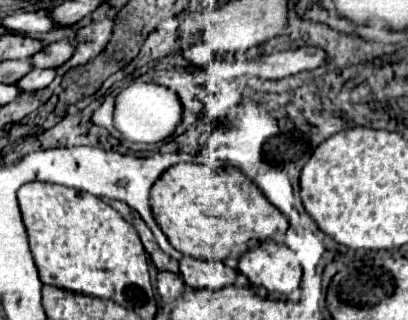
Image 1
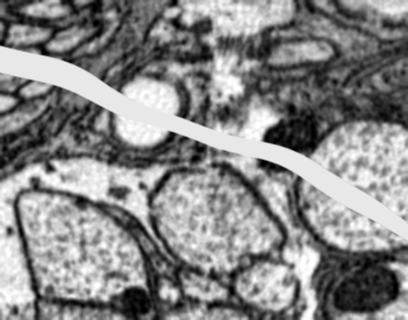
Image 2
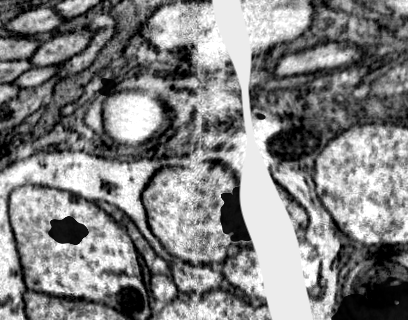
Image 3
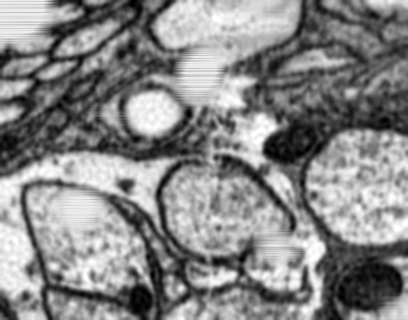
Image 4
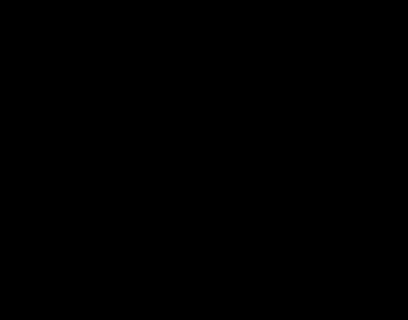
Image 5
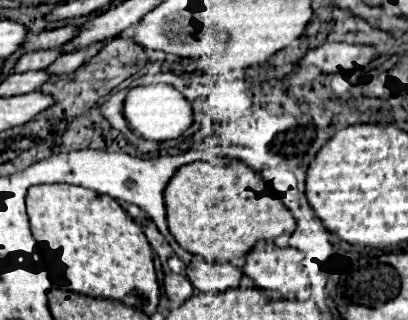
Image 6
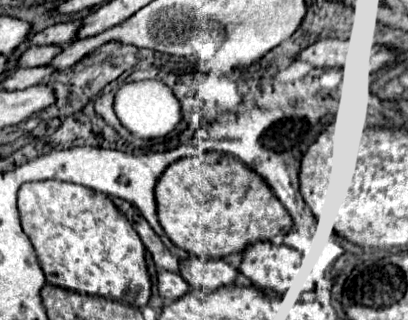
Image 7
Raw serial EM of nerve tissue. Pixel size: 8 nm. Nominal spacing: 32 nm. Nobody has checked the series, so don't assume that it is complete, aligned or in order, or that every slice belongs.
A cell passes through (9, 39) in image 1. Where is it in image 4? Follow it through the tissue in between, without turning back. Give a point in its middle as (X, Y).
(41, 42)

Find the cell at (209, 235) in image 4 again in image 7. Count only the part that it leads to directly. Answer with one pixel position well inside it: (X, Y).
(212, 206)

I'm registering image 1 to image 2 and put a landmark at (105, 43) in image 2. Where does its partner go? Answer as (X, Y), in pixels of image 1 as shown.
(101, 55)

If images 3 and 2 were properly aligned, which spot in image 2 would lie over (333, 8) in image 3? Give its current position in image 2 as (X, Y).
(319, 6)

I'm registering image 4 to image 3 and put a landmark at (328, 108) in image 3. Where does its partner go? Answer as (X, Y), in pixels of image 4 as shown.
(321, 110)

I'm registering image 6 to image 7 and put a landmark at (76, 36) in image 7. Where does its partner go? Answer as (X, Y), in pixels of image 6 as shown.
(81, 38)

